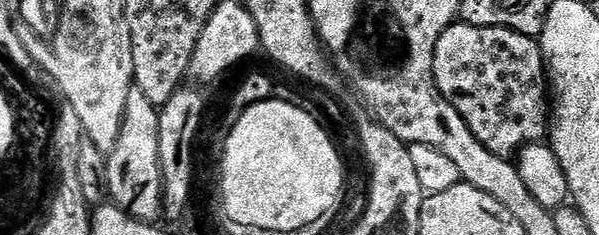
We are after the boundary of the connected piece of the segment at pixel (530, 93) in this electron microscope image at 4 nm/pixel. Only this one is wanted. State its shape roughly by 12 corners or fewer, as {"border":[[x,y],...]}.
{"border":[[456,21],[434,80],[510,159],[547,138],[535,36]]}

